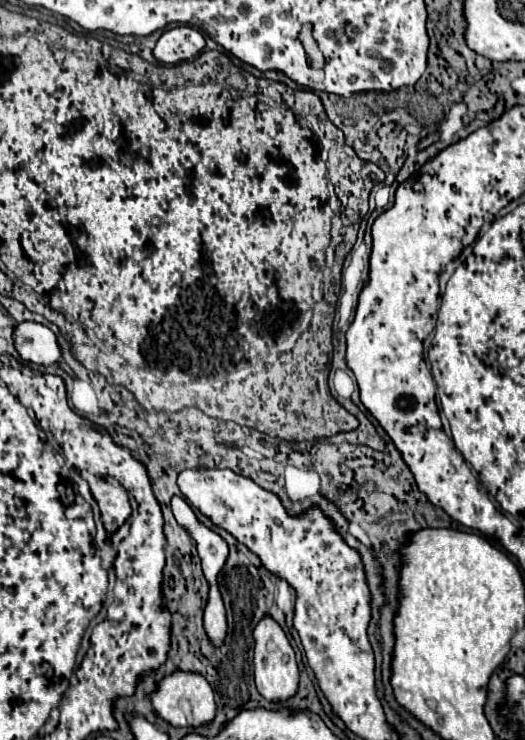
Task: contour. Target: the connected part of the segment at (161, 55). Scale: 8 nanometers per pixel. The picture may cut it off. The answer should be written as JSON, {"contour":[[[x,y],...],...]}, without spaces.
{"contour":[[[175,27],[165,31],[155,47],[153,57],[159,63],[177,63],[195,57],[205,47],[205,37],[193,27]]]}

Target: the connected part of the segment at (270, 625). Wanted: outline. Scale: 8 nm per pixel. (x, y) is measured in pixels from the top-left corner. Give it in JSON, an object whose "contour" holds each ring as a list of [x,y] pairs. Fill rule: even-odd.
{"contour":[[[265,615],[255,625],[253,639],[255,639],[253,673],[255,673],[257,691],[269,701],[285,701],[285,699],[289,699],[297,691],[299,669],[297,669],[297,661],[295,661],[295,651],[289,645],[289,639],[287,639],[285,631],[279,627],[279,623],[271,615]]]}

